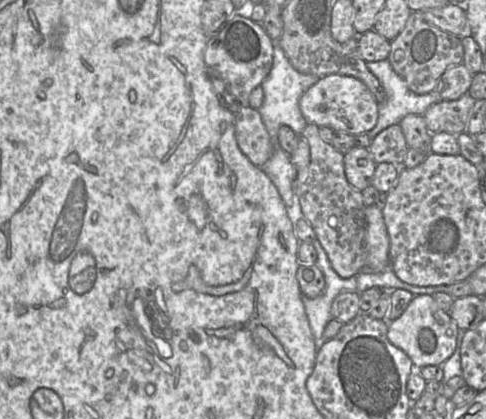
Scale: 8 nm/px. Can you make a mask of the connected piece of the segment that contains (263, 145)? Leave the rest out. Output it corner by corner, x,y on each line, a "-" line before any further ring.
247,106
235,114
235,135
239,148
261,167
273,154
274,144
258,109

